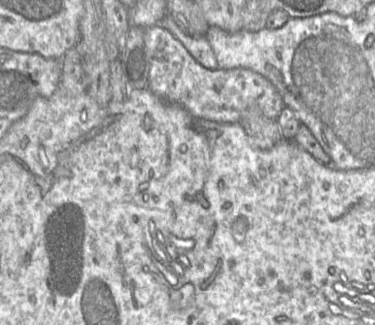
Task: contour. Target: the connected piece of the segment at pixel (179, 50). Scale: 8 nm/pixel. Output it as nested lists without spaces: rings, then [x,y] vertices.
[[[136,26],[145,29],[145,48],[150,56],[147,89],[165,101],[178,104],[191,115],[217,123],[237,124],[250,109],[260,110],[276,119],[285,107],[273,83],[250,69],[208,69],[198,63],[168,29],[160,26]]]

